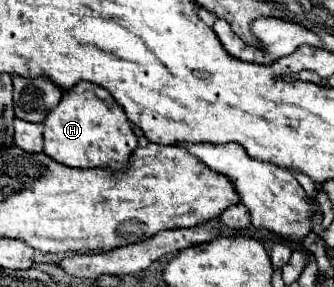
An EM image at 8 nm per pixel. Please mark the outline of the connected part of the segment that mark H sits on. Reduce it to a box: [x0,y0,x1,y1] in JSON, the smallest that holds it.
[43,81,137,167]

